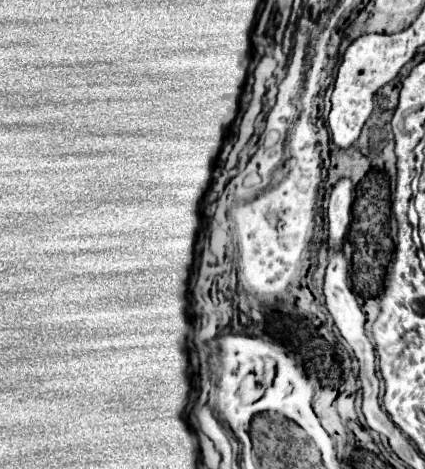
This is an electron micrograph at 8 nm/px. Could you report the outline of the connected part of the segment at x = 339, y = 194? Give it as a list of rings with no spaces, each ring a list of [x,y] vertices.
[[[340,179],[332,189],[328,201],[328,253],[338,253],[342,249],[346,229],[350,225],[350,207],[352,207],[352,181]]]

